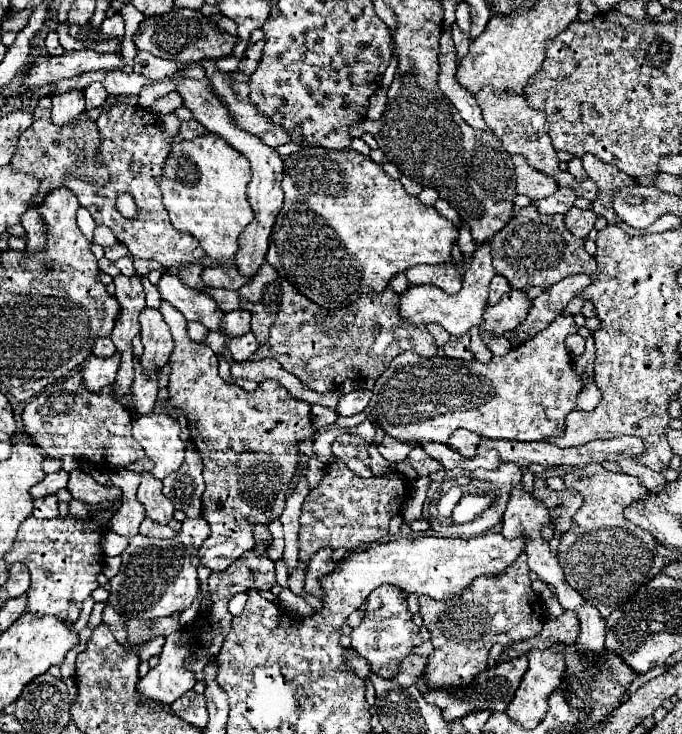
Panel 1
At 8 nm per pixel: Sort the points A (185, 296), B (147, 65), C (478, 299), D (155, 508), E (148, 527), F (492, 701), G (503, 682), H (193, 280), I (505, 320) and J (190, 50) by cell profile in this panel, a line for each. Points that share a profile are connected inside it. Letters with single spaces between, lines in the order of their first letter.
A
B
C
D
E
F G
H
I
J

